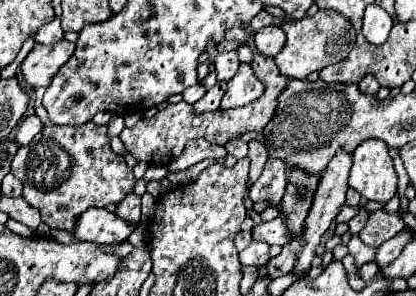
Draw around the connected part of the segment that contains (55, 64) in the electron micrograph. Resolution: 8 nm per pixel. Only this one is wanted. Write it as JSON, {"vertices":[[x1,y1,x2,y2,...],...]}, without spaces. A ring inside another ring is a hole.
{"vertices":[[67,40,55,44,35,44,35,48,27,54,27,58,21,64,27,86,33,90,39,86,49,86,51,78,71,58,73,50,75,44]]}

